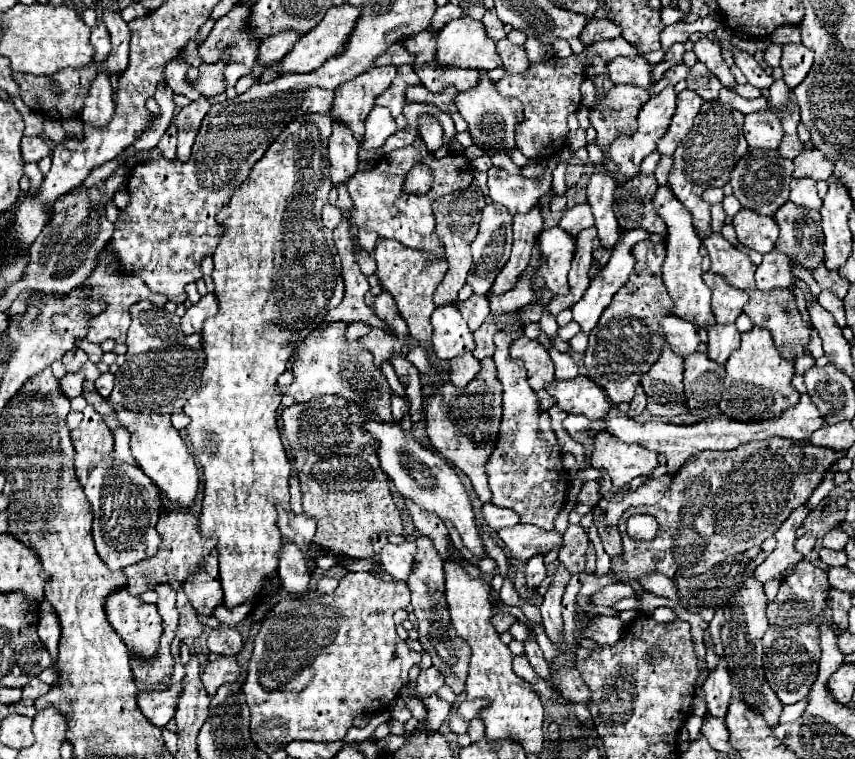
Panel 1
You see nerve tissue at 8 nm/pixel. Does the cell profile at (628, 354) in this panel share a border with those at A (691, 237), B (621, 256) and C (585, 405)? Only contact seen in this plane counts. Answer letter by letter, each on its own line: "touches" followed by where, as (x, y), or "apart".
A: touches (663, 281)
B: touches (620, 286)
C: touches (600, 387)

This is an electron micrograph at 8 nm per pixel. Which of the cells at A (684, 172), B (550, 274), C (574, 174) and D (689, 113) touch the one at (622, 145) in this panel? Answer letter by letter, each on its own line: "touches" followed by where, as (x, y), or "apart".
A: apart
B: apart
C: apart
D: touches (669, 123)

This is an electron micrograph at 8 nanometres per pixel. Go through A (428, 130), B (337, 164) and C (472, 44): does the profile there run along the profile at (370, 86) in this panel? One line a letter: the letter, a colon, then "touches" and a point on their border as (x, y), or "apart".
A: apart
B: touches (347, 126)
C: apart

